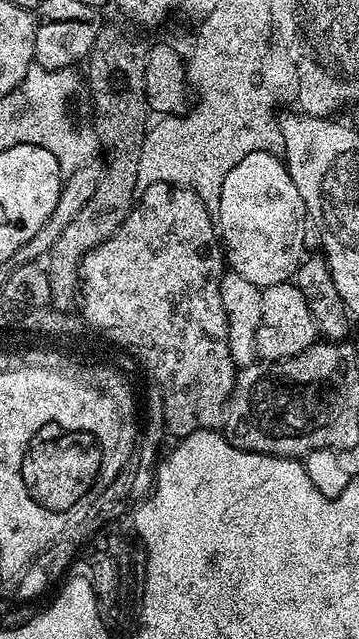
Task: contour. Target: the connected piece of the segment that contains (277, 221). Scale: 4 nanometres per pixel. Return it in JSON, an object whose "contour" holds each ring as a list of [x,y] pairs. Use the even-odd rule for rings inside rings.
{"contour":[[[273,152],[248,154],[224,178],[216,227],[224,245],[226,263],[258,288],[291,281],[301,266],[306,249],[308,213],[285,163]]]}

